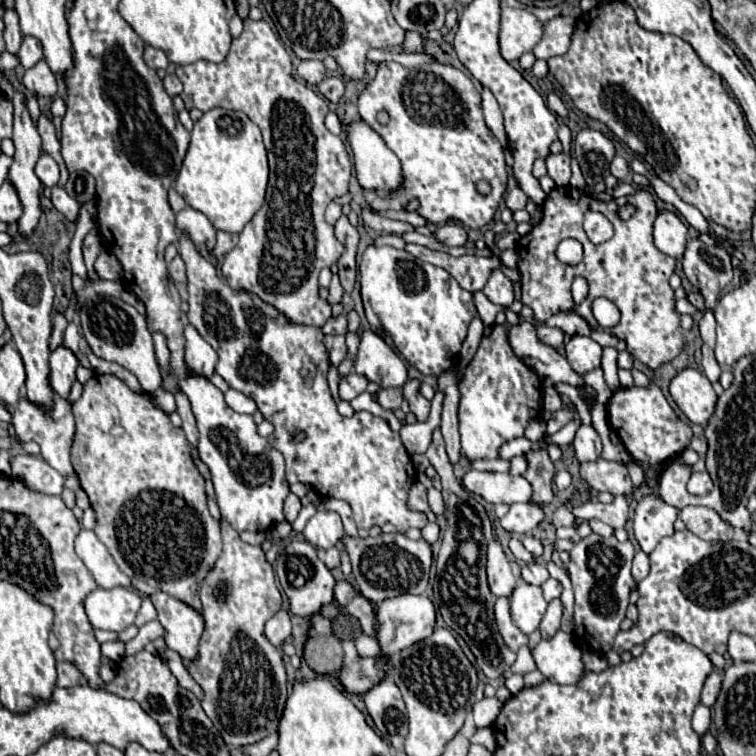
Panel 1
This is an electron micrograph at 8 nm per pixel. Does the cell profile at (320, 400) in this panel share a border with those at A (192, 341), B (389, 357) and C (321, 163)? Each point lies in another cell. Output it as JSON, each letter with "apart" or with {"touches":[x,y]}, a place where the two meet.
{"A":{"touches":[199,333]},"B":"apart","C":{"touches":[266,302]}}

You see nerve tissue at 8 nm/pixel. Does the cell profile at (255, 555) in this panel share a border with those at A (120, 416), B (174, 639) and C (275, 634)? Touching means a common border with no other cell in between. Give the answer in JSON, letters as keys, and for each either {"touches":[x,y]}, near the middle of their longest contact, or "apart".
{"A":{"touches":[211,568]},"B":{"touches":[198,641]},"C":{"touches":[264,633]}}

